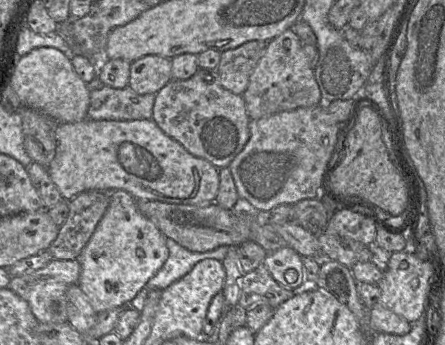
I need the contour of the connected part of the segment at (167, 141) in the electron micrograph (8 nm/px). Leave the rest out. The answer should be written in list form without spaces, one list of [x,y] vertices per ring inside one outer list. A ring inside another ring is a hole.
[[[87,118],[74,123],[58,123],[55,135],[56,152],[47,171],[65,201],[87,191],[124,190],[136,200],[183,205],[215,202],[219,169],[190,154],[151,119],[111,121]]]

